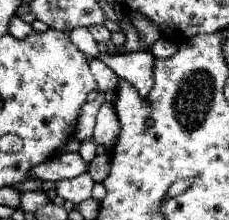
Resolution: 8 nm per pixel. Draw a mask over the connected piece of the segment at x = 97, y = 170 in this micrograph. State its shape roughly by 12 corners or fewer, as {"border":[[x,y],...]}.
{"border":[[97,154],[89,164],[95,182],[103,182],[111,168],[107,154]]}

